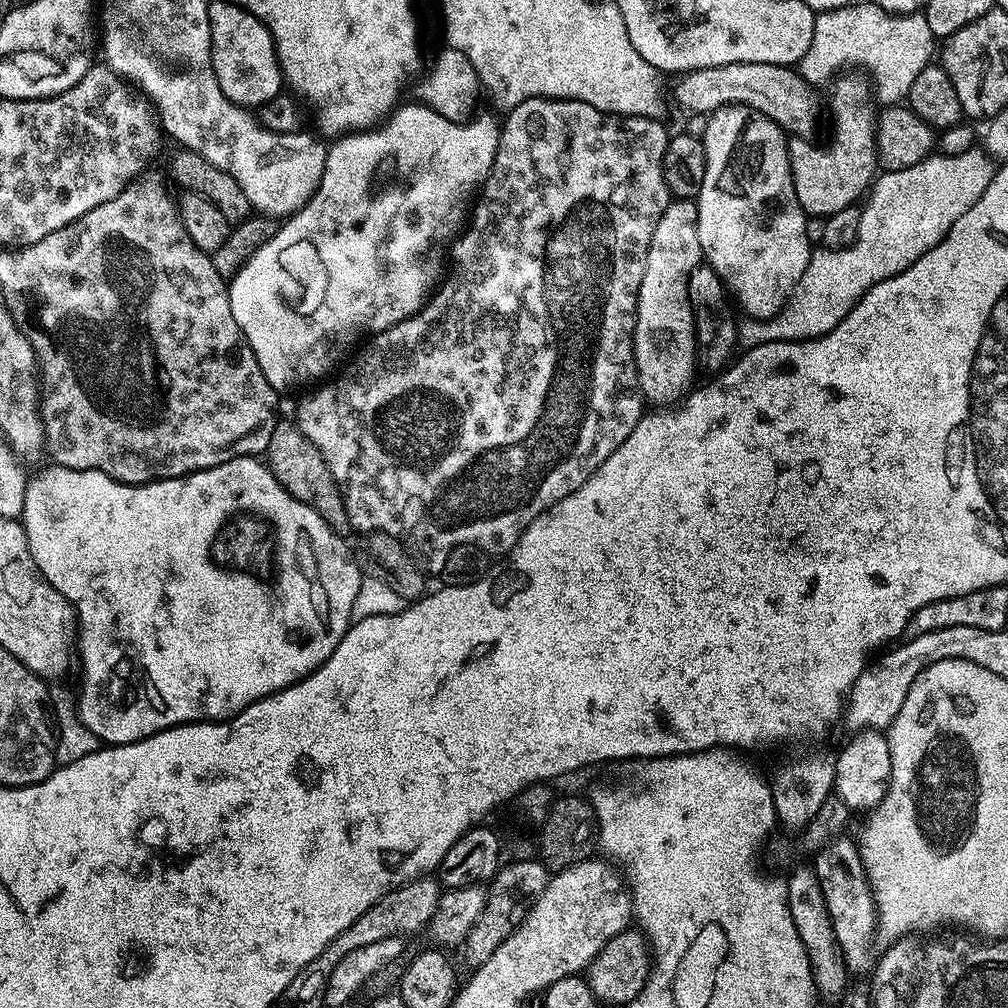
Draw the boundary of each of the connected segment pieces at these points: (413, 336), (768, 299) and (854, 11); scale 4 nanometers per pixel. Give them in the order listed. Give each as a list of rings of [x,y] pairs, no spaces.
[[[546,96],[530,98],[518,106],[507,109],[505,116],[508,117],[503,117],[502,120],[500,142],[494,158],[492,172],[484,181],[478,193],[478,199],[470,212],[470,223],[467,225],[466,231],[450,248],[451,263],[453,260],[456,265],[453,268],[451,265],[446,279],[435,289],[434,295],[415,316],[406,318],[402,322],[390,326],[384,332],[379,332],[377,336],[371,337],[359,349],[359,352],[361,351],[360,357],[348,369],[345,367],[335,378],[321,383],[319,387],[312,390],[317,390],[317,392],[310,393],[301,402],[300,409],[297,410],[296,417],[294,417],[298,427],[318,446],[320,453],[326,458],[331,473],[334,474],[340,491],[344,494],[346,510],[350,514],[353,529],[357,533],[359,531],[364,532],[363,534],[385,532],[394,538],[398,538],[404,543],[406,551],[416,559],[417,564],[428,574],[439,574],[442,566],[446,566],[446,558],[450,554],[450,550],[454,550],[463,544],[474,544],[477,548],[481,548],[489,554],[511,552],[512,547],[518,542],[518,538],[522,538],[526,526],[530,526],[530,522],[534,522],[534,518],[541,516],[550,506],[554,506],[559,500],[566,498],[574,490],[578,490],[578,486],[582,486],[582,482],[586,482],[586,478],[590,478],[594,474],[594,470],[598,470],[598,466],[602,466],[602,462],[606,462],[606,458],[610,458],[610,454],[614,454],[614,450],[618,446],[622,446],[622,442],[626,442],[626,438],[630,438],[630,430],[634,430],[634,426],[638,426],[640,417],[646,411],[646,401],[644,393],[640,391],[640,379],[636,373],[636,359],[634,358],[636,303],[638,302],[638,290],[642,286],[642,274],[646,270],[646,250],[650,250],[650,238],[654,238],[654,226],[658,226],[658,218],[662,218],[662,214],[670,202],[668,182],[667,178],[664,177],[664,157],[668,150],[670,132],[667,132],[660,125],[659,119],[651,116],[614,116],[610,112],[598,110],[581,100],[550,100]]]
[[[729,104],[708,116],[706,134],[702,139],[706,150],[706,178],[702,178],[702,190],[694,199],[698,206],[696,229],[698,242],[704,251],[703,259],[707,267],[720,275],[720,281],[734,297],[735,303],[744,307],[745,317],[753,321],[772,320],[787,306],[799,286],[814,249],[806,238],[809,217],[798,202],[792,181],[789,137],[783,128],[766,118],[766,114],[750,106]]]
[[[852,2],[846,8],[835,8],[819,14],[824,20],[840,20],[840,24],[836,24],[836,32],[824,32],[824,28],[820,28],[820,44],[810,42],[810,50],[806,50],[806,54],[800,59],[798,71],[807,84],[819,86],[823,80],[831,81],[841,70],[849,66],[859,66],[861,69],[869,68],[864,70],[871,73],[878,84],[880,79],[880,84],[884,87],[884,96],[890,100],[888,102],[900,102],[907,97],[910,86],[914,86],[914,78],[918,78],[918,74],[922,74],[922,70],[933,63],[932,51],[935,48],[937,51],[938,37],[930,30],[930,22],[926,22],[923,14],[893,14],[890,20],[886,20],[884,12],[881,12],[875,2],[868,4]]]

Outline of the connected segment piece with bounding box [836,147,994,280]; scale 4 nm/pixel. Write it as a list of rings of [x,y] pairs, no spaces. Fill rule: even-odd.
[[[979,147],[971,148],[966,154],[953,156],[933,154],[918,162],[918,166],[910,166],[906,170],[881,171],[870,189],[872,201],[862,208],[864,236],[856,239],[860,248],[854,244],[852,247],[856,252],[848,248],[848,256],[840,256],[840,260],[836,260],[836,264],[840,264],[836,272],[856,272],[856,276],[885,276],[887,280],[890,278],[888,272],[895,276],[902,274],[907,270],[904,264],[910,267],[908,260],[918,262],[918,258],[922,258],[922,254],[926,254],[939,240],[943,240],[950,226],[954,226],[954,222],[958,222],[958,218],[962,218],[962,214],[966,214],[966,210],[970,210],[970,206],[978,202],[978,198],[982,198],[986,186],[990,186],[993,171],[989,157]],[[872,232],[880,232],[880,248],[876,248],[876,244],[864,244],[864,240],[868,240]]]

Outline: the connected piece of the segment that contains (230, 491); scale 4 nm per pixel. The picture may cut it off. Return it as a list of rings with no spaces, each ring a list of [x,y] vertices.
[[[239,456],[237,460],[231,460],[225,464],[219,464],[213,468],[207,468],[201,472],[189,472],[187,476],[175,476],[172,480],[153,480],[151,484],[120,484],[114,478],[102,474],[98,470],[74,470],[73,468],[52,467],[38,482],[40,488],[29,485],[24,490],[24,511],[22,513],[22,523],[26,530],[26,538],[30,542],[30,554],[38,566],[38,570],[43,574],[44,580],[54,590],[58,590],[61,595],[68,600],[74,613],[74,624],[78,629],[78,652],[80,648],[80,664],[84,667],[84,681],[80,684],[80,696],[78,692],[78,703],[76,713],[80,716],[80,722],[90,734],[94,734],[105,745],[129,744],[138,742],[147,736],[153,736],[156,732],[161,732],[167,728],[176,728],[179,724],[195,724],[197,722],[215,722],[227,720],[237,716],[243,708],[266,698],[270,694],[280,692],[288,688],[291,684],[296,684],[309,676],[322,662],[334,654],[338,642],[348,633],[352,619],[352,607],[354,598],[358,598],[358,586],[362,579],[362,571],[356,565],[356,560],[352,557],[352,552],[348,549],[348,540],[339,536],[322,517],[306,502],[298,502],[298,498],[290,495],[285,488],[274,478],[274,474],[268,468],[263,459],[254,456]]]

